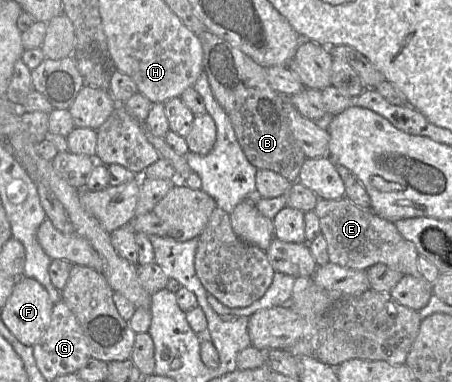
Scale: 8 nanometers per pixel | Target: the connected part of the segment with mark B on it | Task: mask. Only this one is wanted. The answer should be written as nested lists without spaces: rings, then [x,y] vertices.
[[[208,29],[197,36],[202,45],[204,71],[207,74],[212,93],[229,116],[237,140],[250,163],[257,169],[272,170],[292,183],[296,182],[306,156],[291,132],[289,120],[284,111],[284,96],[270,86],[265,68],[240,49]]]

